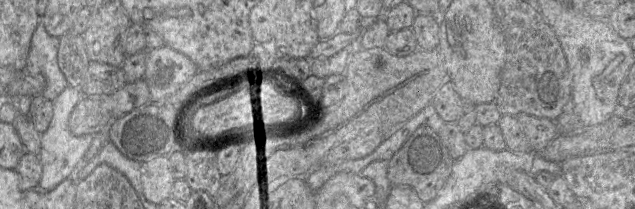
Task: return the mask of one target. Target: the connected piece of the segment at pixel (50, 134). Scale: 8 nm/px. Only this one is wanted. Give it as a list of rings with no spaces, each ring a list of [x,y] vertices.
[[[67,86],[52,101],[53,116],[47,130],[41,134],[39,159],[42,164],[42,176],[39,186],[47,191],[55,189],[61,182],[69,179],[80,163],[84,161],[94,136],[91,134],[74,136],[69,130],[69,118],[73,108],[83,97],[80,88]]]

